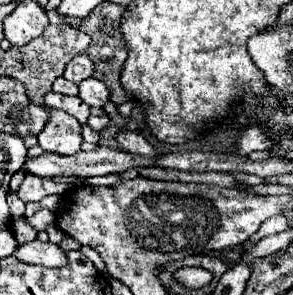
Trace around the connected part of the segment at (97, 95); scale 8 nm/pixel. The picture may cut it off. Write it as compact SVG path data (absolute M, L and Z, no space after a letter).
M88 78L78 84L78 98L84 100L88 106L102 108L108 102L108 88L104 88L104 84L100 84L100 80Z

